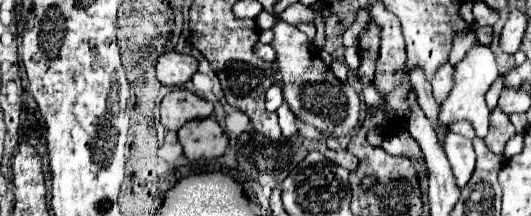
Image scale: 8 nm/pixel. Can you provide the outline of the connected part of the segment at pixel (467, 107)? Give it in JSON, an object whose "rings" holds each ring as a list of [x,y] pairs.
{"rings":[[[477,47],[471,53],[467,53],[465,61],[461,61],[455,67],[455,87],[441,105],[441,121],[443,121],[443,125],[449,125],[449,123],[453,123],[457,119],[467,119],[467,121],[473,123],[475,133],[479,137],[485,137],[487,129],[489,129],[489,109],[485,105],[485,93],[487,93],[487,89],[491,87],[491,83],[497,77],[499,77],[497,63],[495,63],[495,57],[493,57],[489,47]]]}

